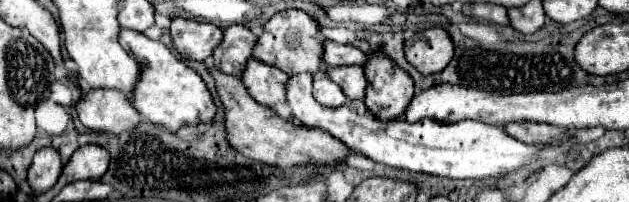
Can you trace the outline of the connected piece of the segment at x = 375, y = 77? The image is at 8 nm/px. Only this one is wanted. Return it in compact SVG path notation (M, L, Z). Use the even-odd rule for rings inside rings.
M374 51L364 63L364 75L368 81L366 87L366 105L382 121L402 117L408 103L414 97L412 77L392 63L384 51Z

